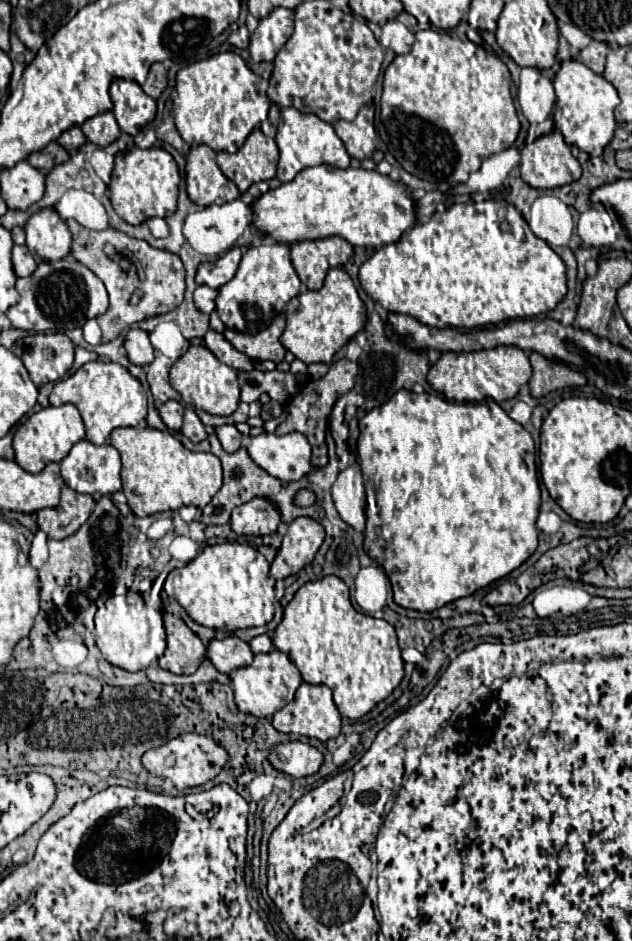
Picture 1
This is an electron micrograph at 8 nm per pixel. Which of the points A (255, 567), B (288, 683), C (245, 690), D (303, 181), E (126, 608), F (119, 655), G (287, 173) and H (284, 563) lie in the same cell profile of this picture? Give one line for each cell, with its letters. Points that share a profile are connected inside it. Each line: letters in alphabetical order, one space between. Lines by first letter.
A
B C
D
E F
G
H

